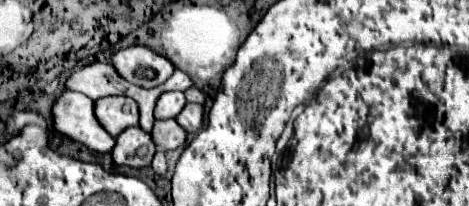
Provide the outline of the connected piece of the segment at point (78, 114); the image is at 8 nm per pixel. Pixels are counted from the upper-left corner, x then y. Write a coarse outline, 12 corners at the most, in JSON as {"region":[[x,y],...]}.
{"region":[[62,91],[52,125],[96,153],[114,139],[94,117],[94,101]]}

